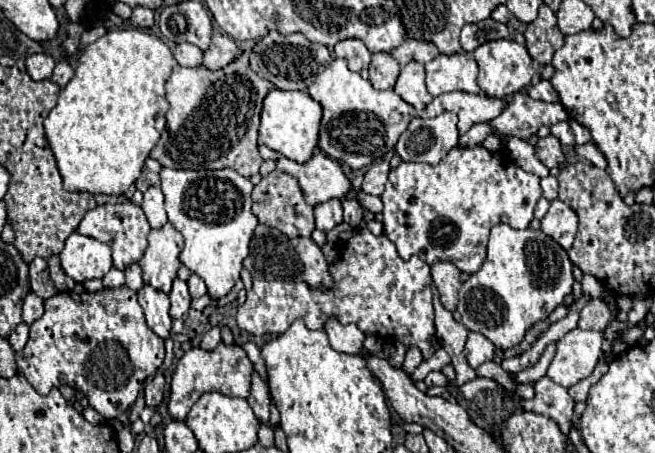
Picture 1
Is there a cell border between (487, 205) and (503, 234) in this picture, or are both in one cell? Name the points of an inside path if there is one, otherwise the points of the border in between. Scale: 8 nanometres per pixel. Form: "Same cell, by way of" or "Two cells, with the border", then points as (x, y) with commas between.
Two cells, with the border (471, 275), (480, 270), (486, 259), (487, 243), (489, 242), (491, 229), (494, 226), (504, 223), (515, 229), (530, 227)

